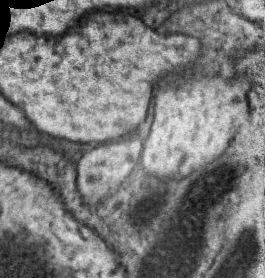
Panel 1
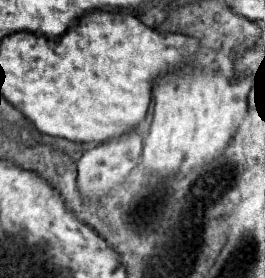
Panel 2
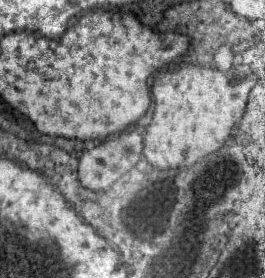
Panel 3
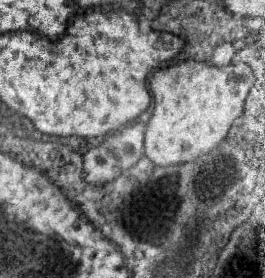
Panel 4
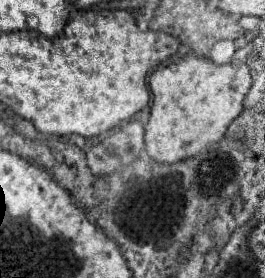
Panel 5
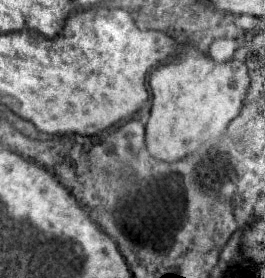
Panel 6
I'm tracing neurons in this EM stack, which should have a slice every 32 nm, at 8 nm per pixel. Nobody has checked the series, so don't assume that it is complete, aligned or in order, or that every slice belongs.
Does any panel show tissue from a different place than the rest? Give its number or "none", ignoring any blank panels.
none

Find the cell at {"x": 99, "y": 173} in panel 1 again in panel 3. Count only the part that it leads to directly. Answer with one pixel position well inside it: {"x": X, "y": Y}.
{"x": 100, "y": 168}

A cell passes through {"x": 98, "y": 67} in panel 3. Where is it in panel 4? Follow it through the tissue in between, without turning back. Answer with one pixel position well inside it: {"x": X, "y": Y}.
{"x": 94, "y": 79}

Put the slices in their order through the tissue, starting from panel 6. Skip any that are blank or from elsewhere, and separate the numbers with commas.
6, 5, 4, 3, 2, 1

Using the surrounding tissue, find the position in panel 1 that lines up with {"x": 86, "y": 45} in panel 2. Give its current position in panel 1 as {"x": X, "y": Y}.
{"x": 86, "y": 45}

